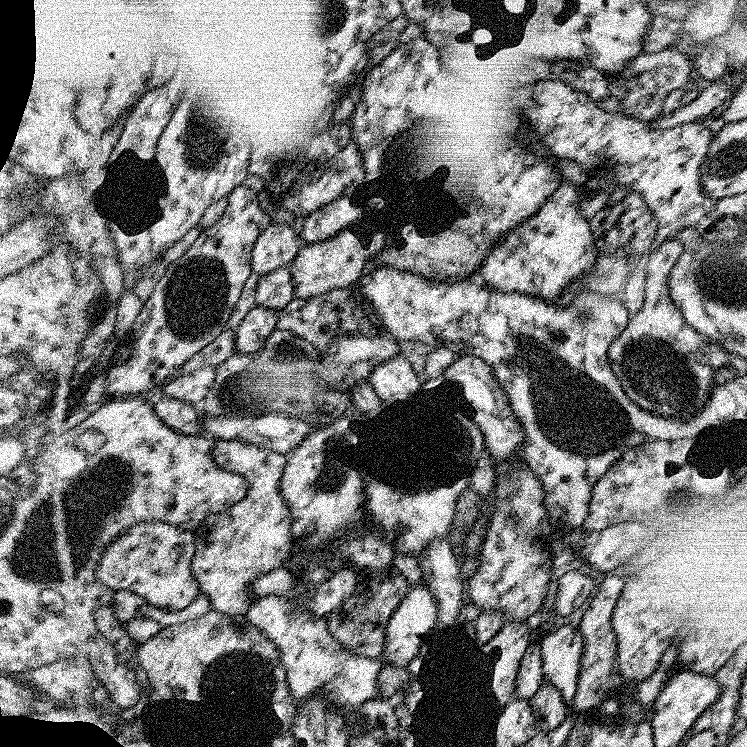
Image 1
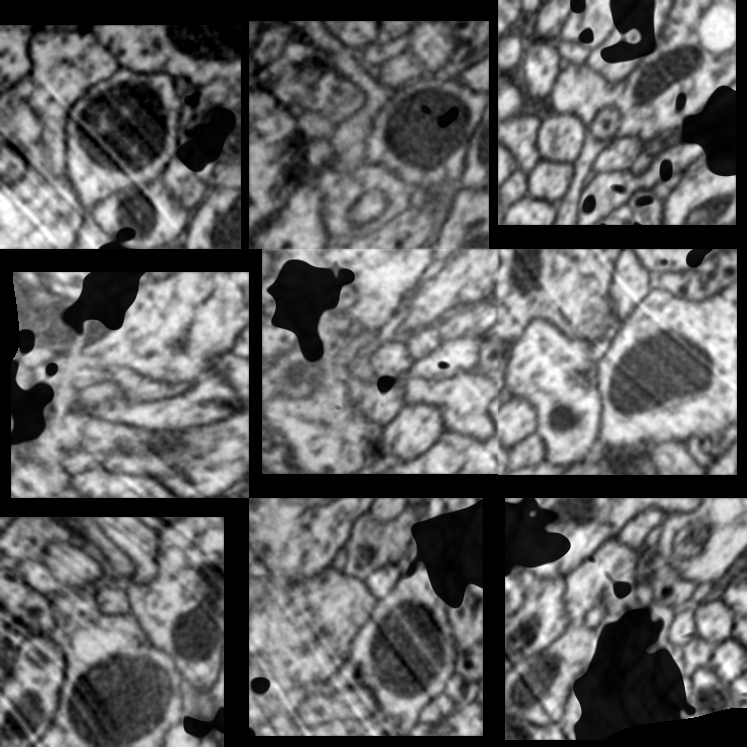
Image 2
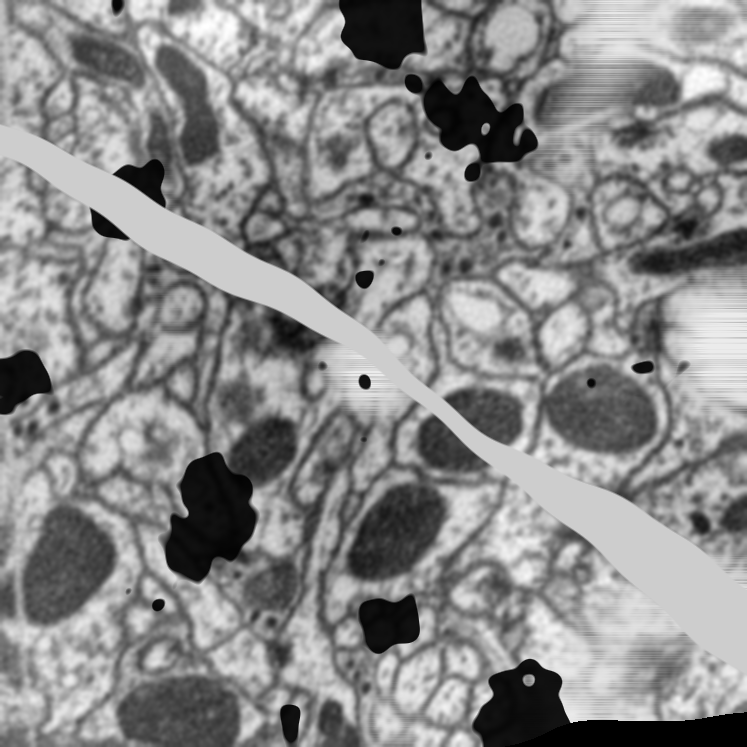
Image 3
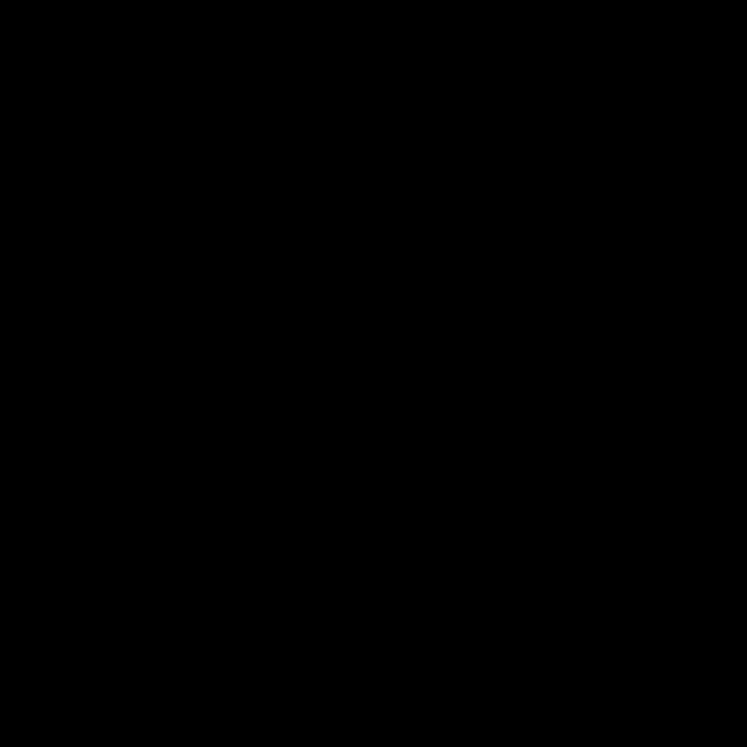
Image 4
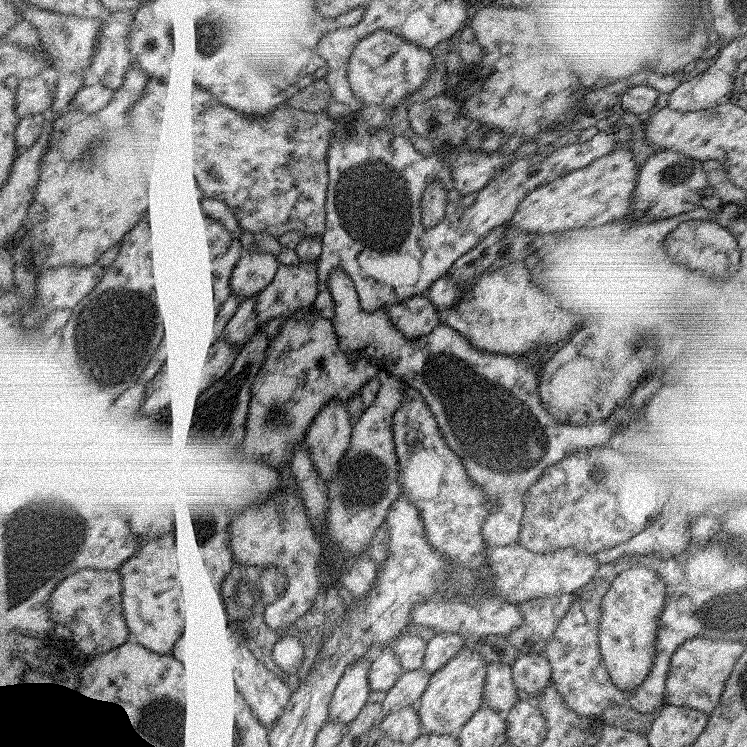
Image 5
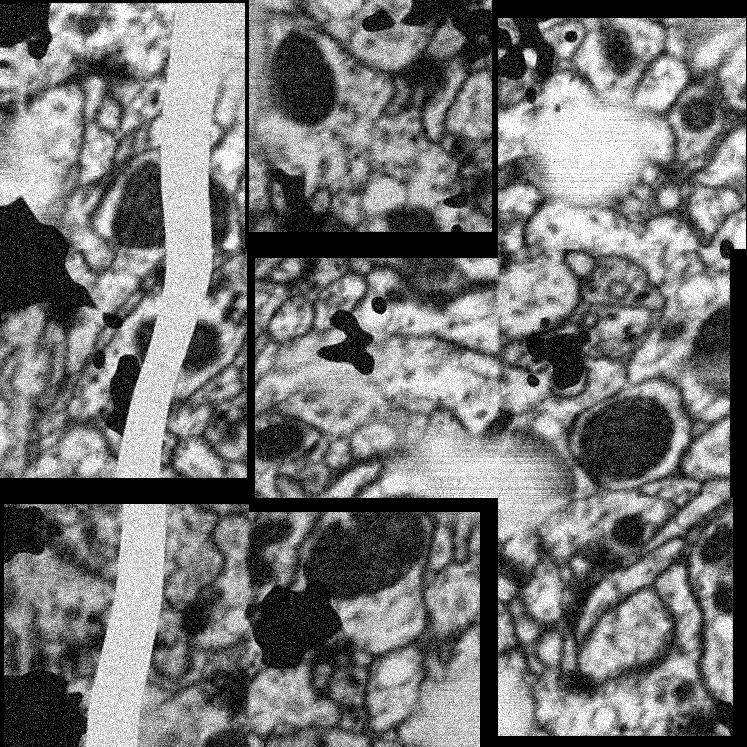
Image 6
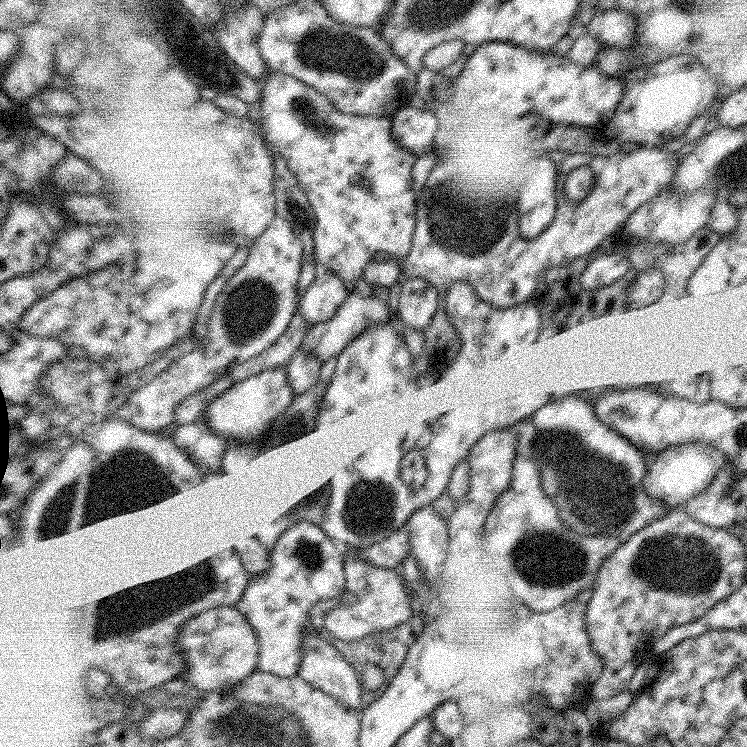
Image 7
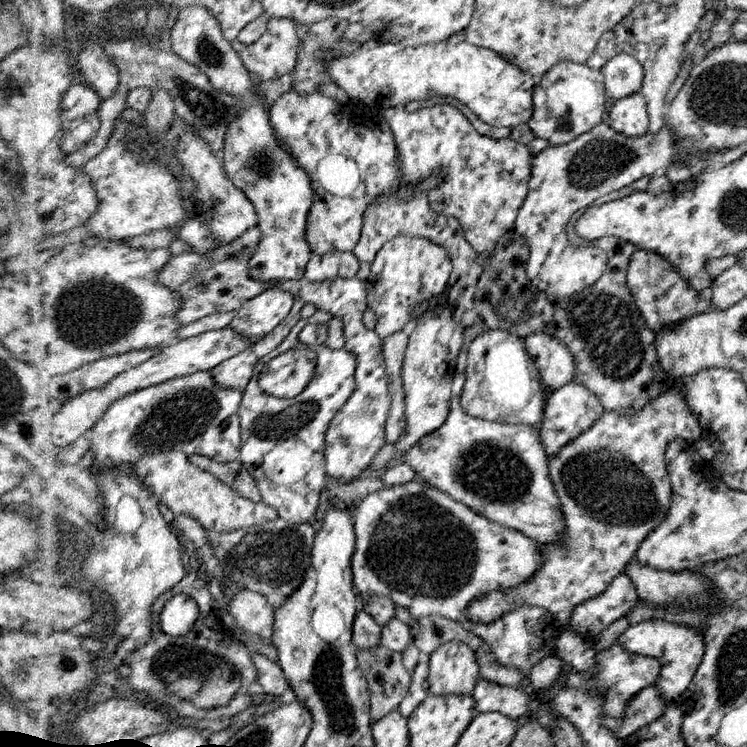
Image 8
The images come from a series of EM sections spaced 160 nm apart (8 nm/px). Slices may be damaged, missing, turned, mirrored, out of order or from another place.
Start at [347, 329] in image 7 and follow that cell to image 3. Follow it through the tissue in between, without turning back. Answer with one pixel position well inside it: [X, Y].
[168, 347]

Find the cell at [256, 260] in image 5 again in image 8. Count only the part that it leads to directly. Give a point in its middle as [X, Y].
[260, 319]

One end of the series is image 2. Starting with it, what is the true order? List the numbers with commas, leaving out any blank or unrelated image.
2, 6, 1, 5, 7, 3, 8

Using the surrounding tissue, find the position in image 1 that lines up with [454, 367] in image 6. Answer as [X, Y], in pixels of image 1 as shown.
[459, 298]

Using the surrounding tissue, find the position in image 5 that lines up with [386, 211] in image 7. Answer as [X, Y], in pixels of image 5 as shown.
[301, 197]

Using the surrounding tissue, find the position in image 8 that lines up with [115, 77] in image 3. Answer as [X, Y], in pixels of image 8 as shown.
[150, 73]

